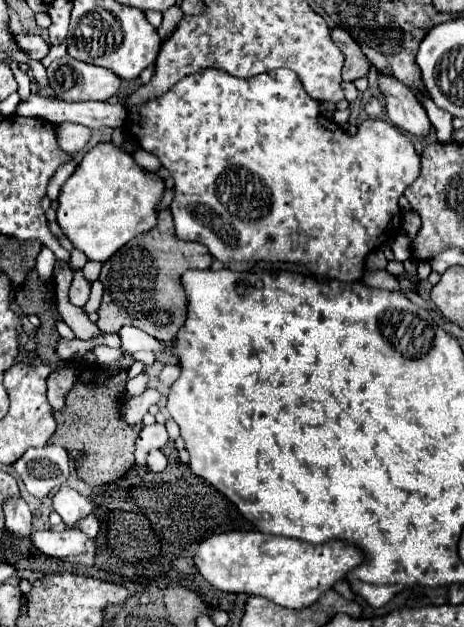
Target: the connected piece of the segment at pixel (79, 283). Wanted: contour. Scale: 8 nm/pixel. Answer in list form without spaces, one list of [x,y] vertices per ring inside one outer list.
[[[74,274],[72,278],[72,286],[70,286],[70,302],[78,308],[82,308],[88,302],[88,294],[90,294],[91,282],[86,280],[82,274]]]

